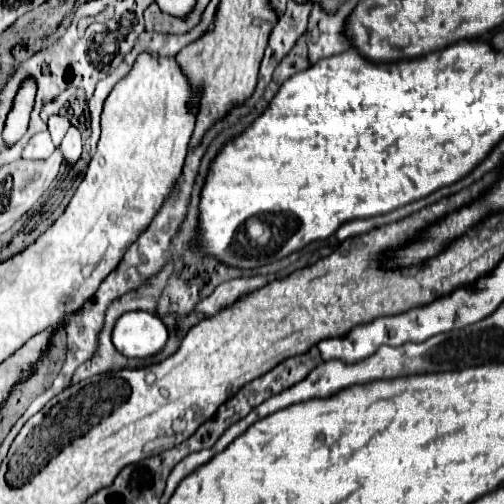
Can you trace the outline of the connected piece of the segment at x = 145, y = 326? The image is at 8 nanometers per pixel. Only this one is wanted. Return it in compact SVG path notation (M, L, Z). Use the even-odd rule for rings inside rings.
M141 310L119 316L111 332L111 342L115 344L117 352L127 358L153 356L167 344L167 340L169 332L161 318Z

